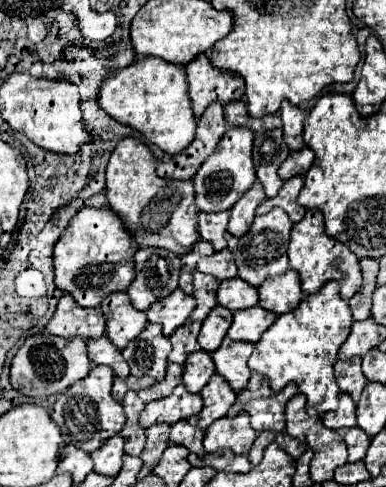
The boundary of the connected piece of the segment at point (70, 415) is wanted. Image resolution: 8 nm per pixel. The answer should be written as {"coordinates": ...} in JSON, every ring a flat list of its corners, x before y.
{"coordinates":[[97,365,89,371,89,375,75,385,67,389,67,393,61,393,51,409,51,419,61,427,65,435,65,443,71,443,85,453,93,453,101,443,113,435,117,435,125,423,125,413,121,403,117,403,111,397,111,385,113,385,115,373,111,367]]}

